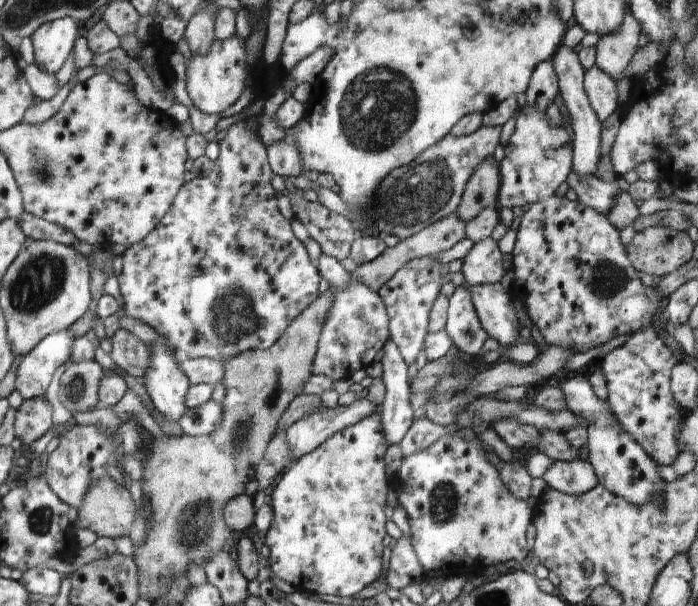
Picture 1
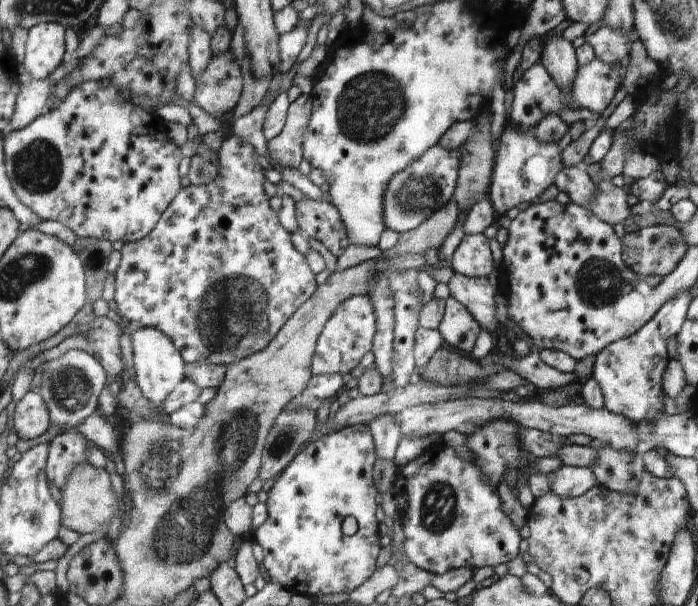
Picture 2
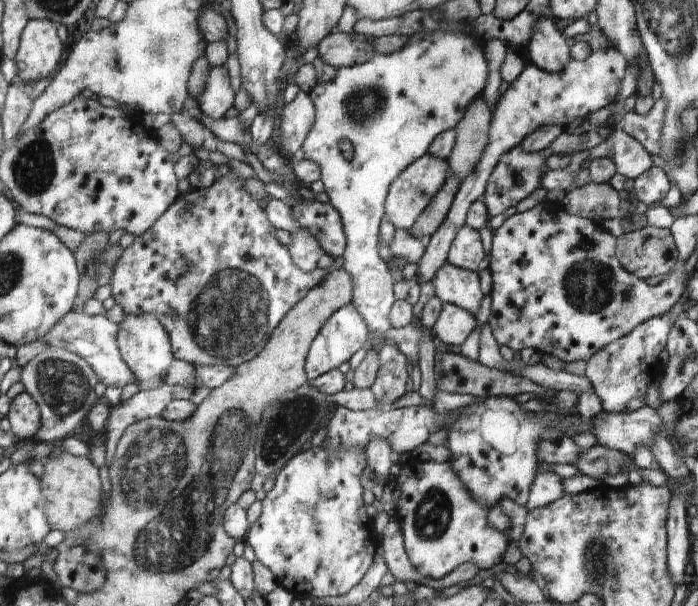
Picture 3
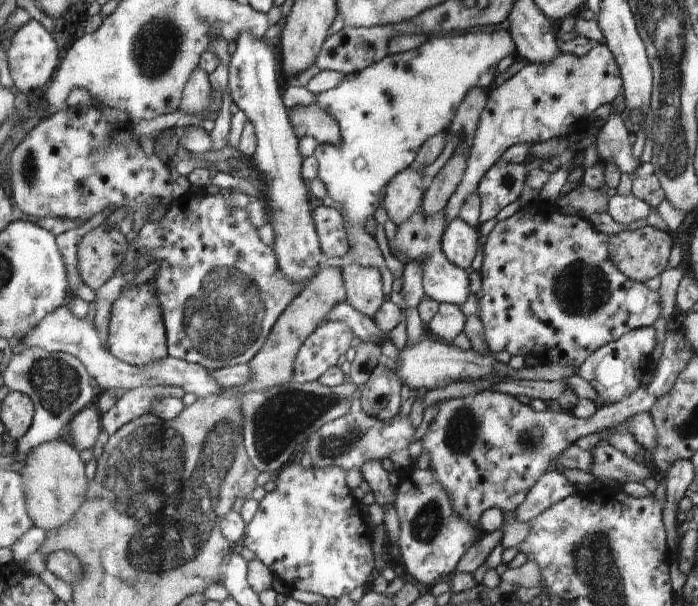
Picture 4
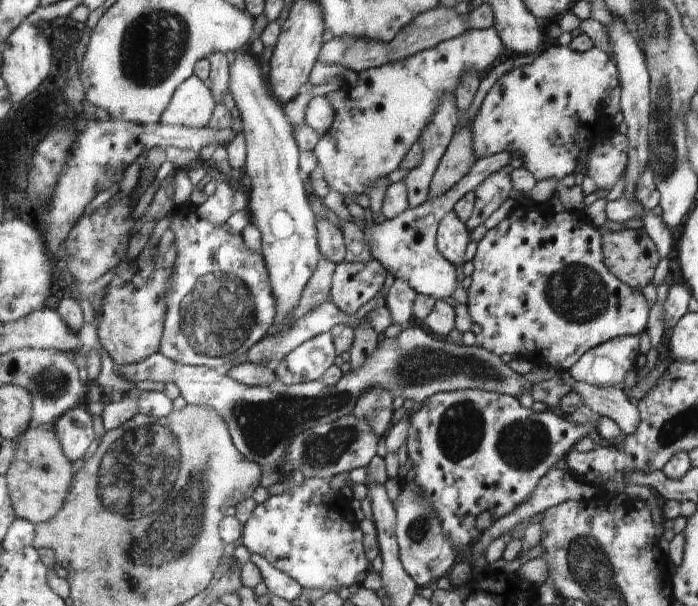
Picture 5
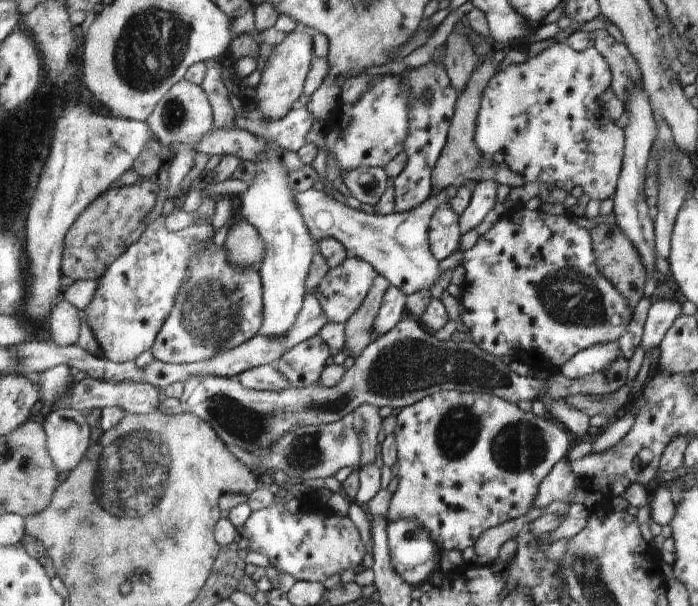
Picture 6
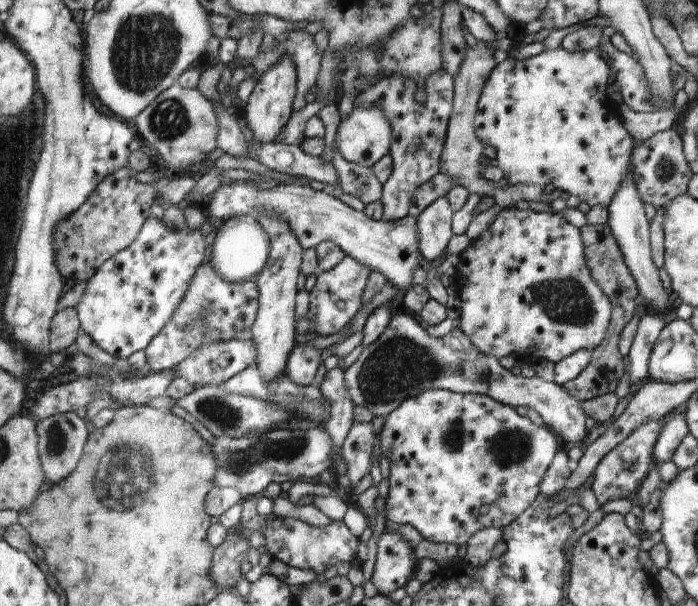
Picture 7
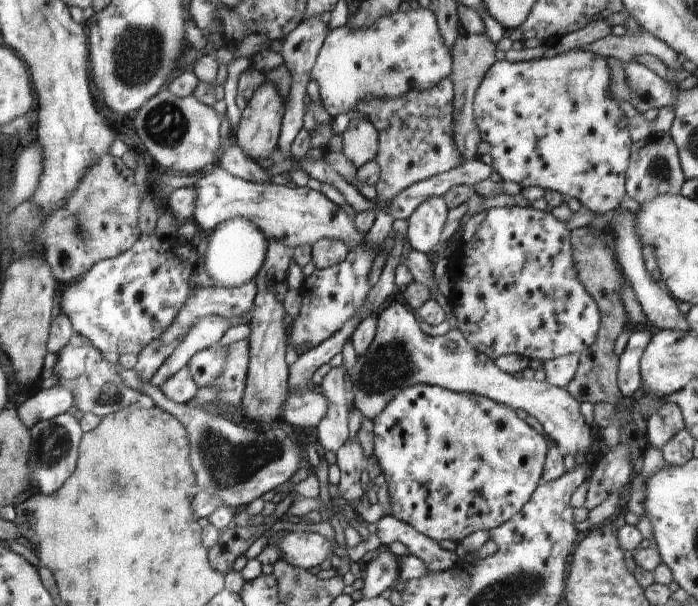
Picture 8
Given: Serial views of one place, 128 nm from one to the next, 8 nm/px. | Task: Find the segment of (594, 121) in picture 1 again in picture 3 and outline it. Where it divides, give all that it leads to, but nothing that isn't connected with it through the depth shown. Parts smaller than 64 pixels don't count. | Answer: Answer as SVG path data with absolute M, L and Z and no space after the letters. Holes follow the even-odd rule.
M546 16L536 20L527 47L530 60L542 71L558 74L571 59L570 47L563 34L557 30L553 20Z

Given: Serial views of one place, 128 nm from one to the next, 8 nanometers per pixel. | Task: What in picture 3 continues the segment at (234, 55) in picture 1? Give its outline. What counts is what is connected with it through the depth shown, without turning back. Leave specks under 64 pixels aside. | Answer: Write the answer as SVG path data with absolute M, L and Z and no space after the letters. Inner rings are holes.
M212 66L208 89L198 98L200 109L208 117L220 120L232 106L236 92L230 88L228 68L226 66Z

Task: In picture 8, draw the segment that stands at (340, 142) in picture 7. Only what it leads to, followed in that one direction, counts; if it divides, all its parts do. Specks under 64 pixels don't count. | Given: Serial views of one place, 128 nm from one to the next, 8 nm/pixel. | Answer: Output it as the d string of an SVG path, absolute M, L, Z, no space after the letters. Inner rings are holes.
M354 117L341 135L343 138L341 152L353 162L356 168L369 163L377 156L380 134L366 118Z

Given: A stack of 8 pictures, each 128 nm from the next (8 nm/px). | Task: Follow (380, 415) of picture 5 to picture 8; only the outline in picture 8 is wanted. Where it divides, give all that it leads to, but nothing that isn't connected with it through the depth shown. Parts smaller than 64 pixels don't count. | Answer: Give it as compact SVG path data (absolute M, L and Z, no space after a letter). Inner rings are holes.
M357 437L346 440L336 452L336 465L340 472L339 496L349 504L362 500L365 489L360 483L361 474L366 466L366 456Z

